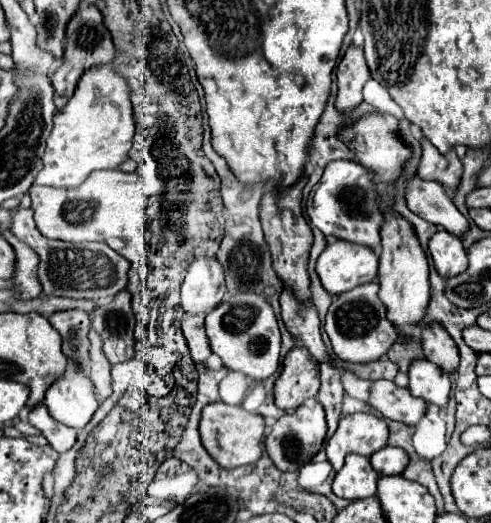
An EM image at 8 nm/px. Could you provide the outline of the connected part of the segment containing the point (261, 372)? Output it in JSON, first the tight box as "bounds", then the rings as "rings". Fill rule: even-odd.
{"bounds":[206,294,280,380],"rings":[[[238,294],[230,296],[206,316],[206,336],[210,348],[218,354],[226,368],[238,370],[252,380],[264,380],[272,376],[280,362],[280,330],[272,306],[264,296],[258,294]]]}

